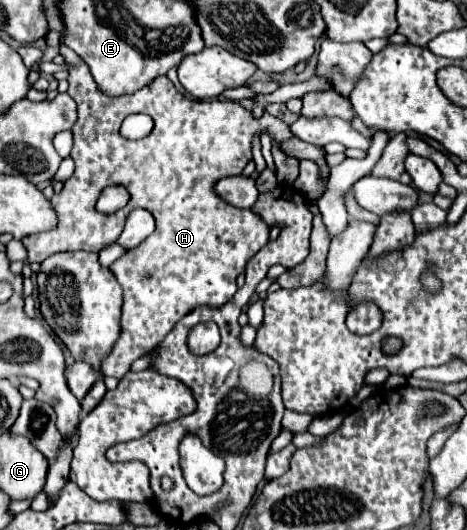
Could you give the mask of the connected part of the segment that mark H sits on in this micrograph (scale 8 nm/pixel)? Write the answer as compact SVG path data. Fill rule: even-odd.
M63 44L61 54L65 62L73 64L67 78L69 82L67 92L77 102L77 122L71 128L73 134L71 158L75 160L75 172L63 184L61 192L51 198L53 208L59 214L57 228L45 234L27 236L21 242L29 252L29 262L41 264L45 258L57 252L69 252L69 250L101 252L105 246L117 242L129 212L135 208L145 208L155 216L157 222L155 232L147 240L143 240L137 248L127 250L125 256L121 256L110 266L117 282L123 288L123 314L121 314L121 334L113 344L113 350L101 360L101 374L123 378L129 372L129 366L137 358L141 358L145 350L155 348L157 342L161 342L173 330L173 326L193 308L199 306L219 308L225 302L229 302L229 298L233 298L233 294L237 292L237 276L245 270L249 258L269 242L271 228L253 210L237 208L217 198L217 194L213 192L213 184L223 176L241 174L241 170L253 160L251 142L255 136L267 132L273 144L279 150L283 150L281 144L285 140L291 140L293 134L289 134L289 124L285 124L283 120L267 112L259 120L253 120L249 110L245 110L241 104L231 100L217 100L217 98L189 100L185 94L175 90L175 86L167 76L155 78L149 86L137 90L137 94L109 98L99 92L93 76L89 74L87 64L71 48ZM135 112L153 116L155 128L143 140L125 140L119 134L119 126L125 116ZM111 184L125 186L131 194L131 200L125 208L121 208L115 214L101 214L95 210L95 202L101 190Z

